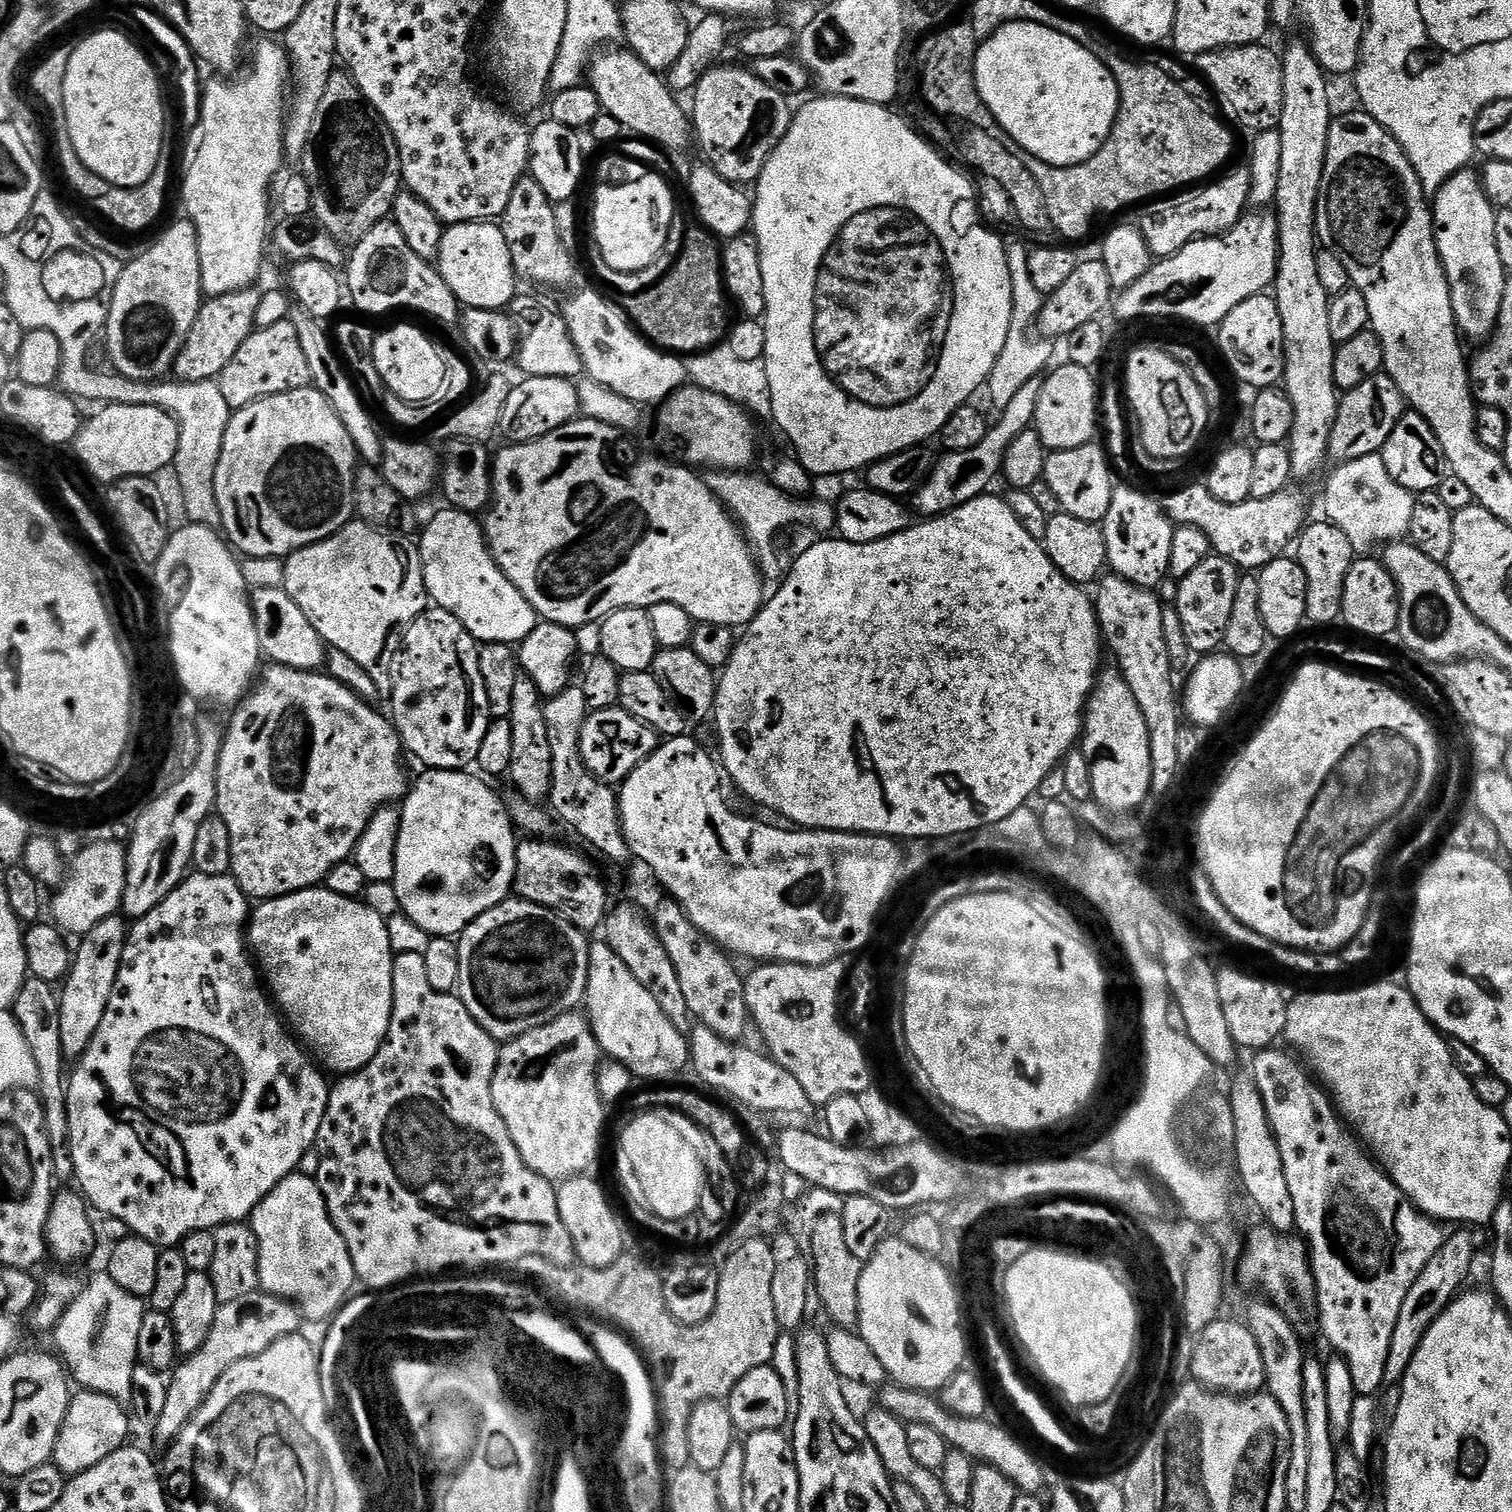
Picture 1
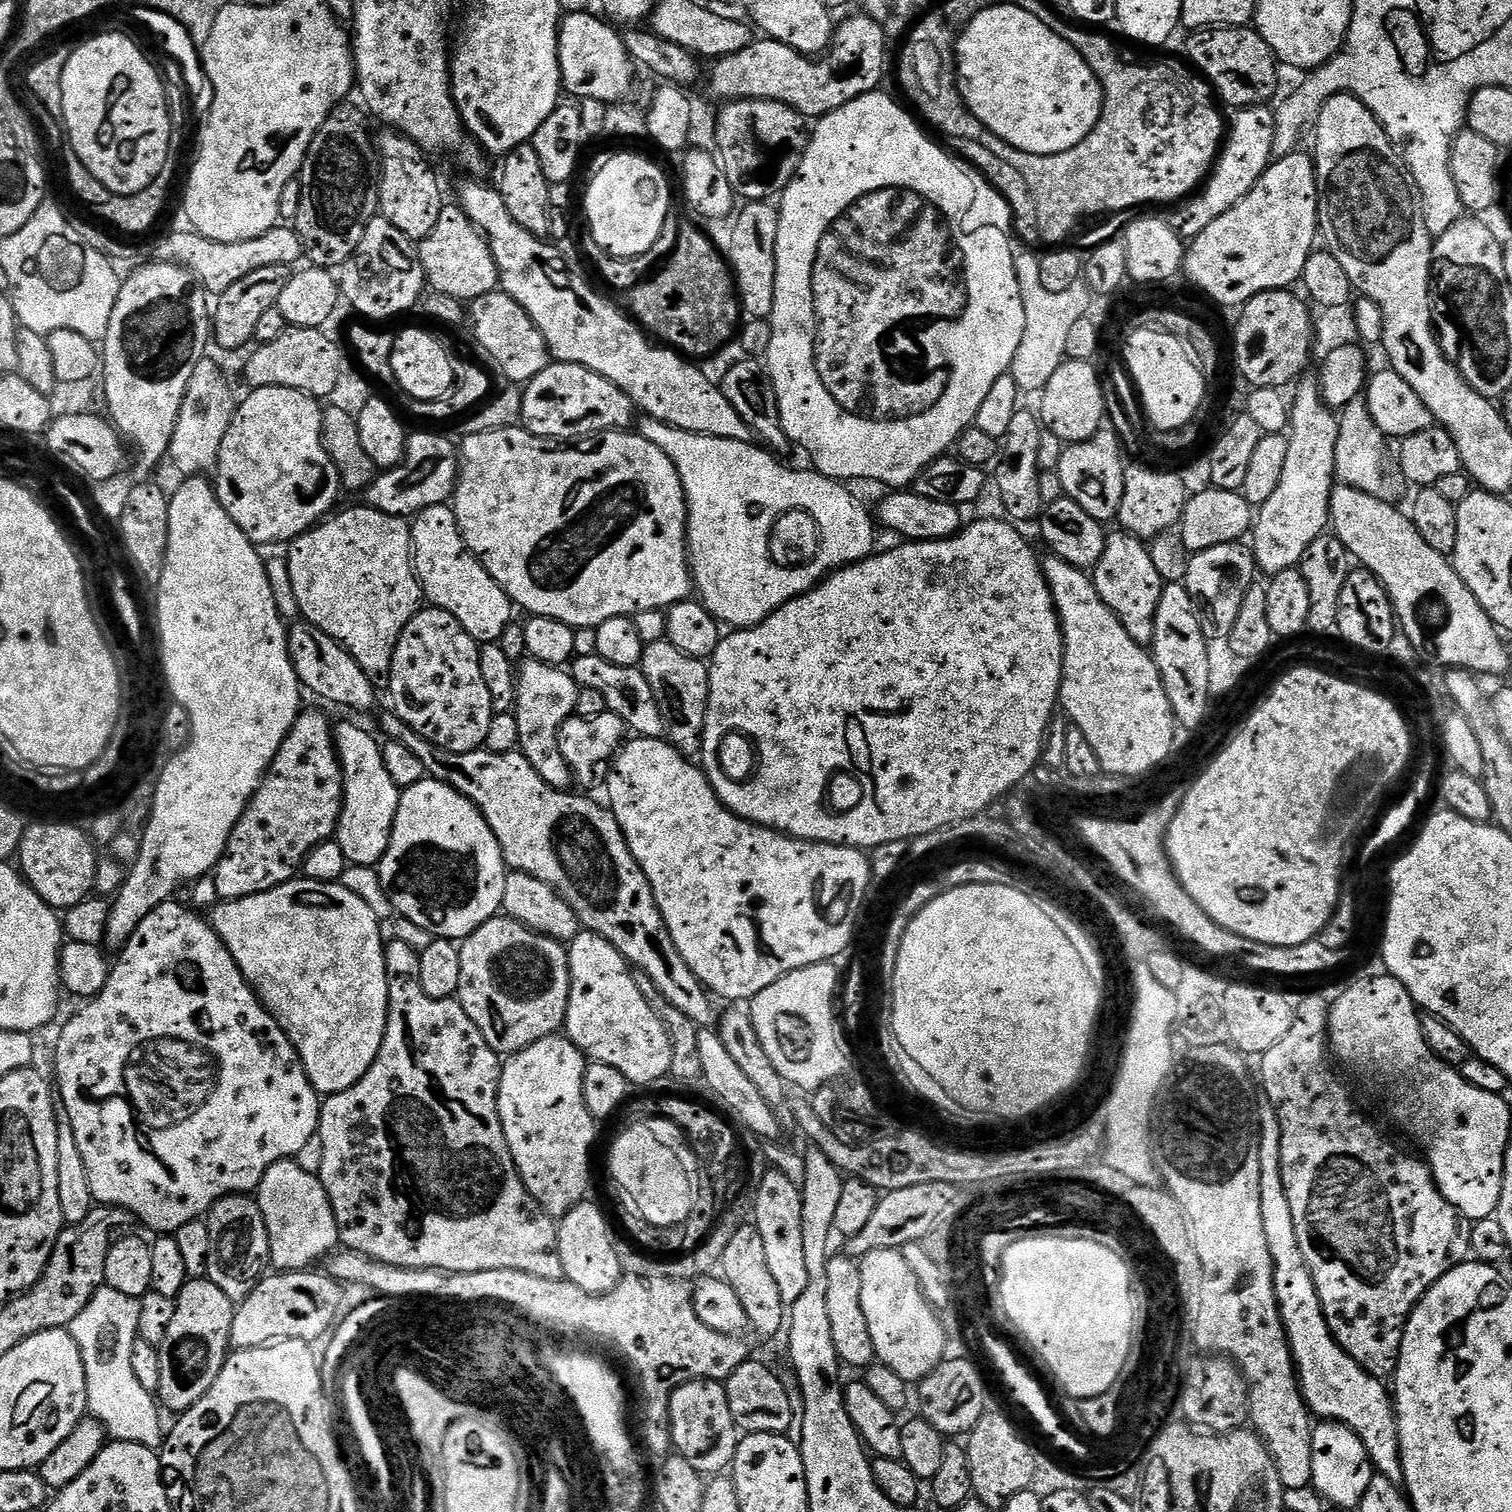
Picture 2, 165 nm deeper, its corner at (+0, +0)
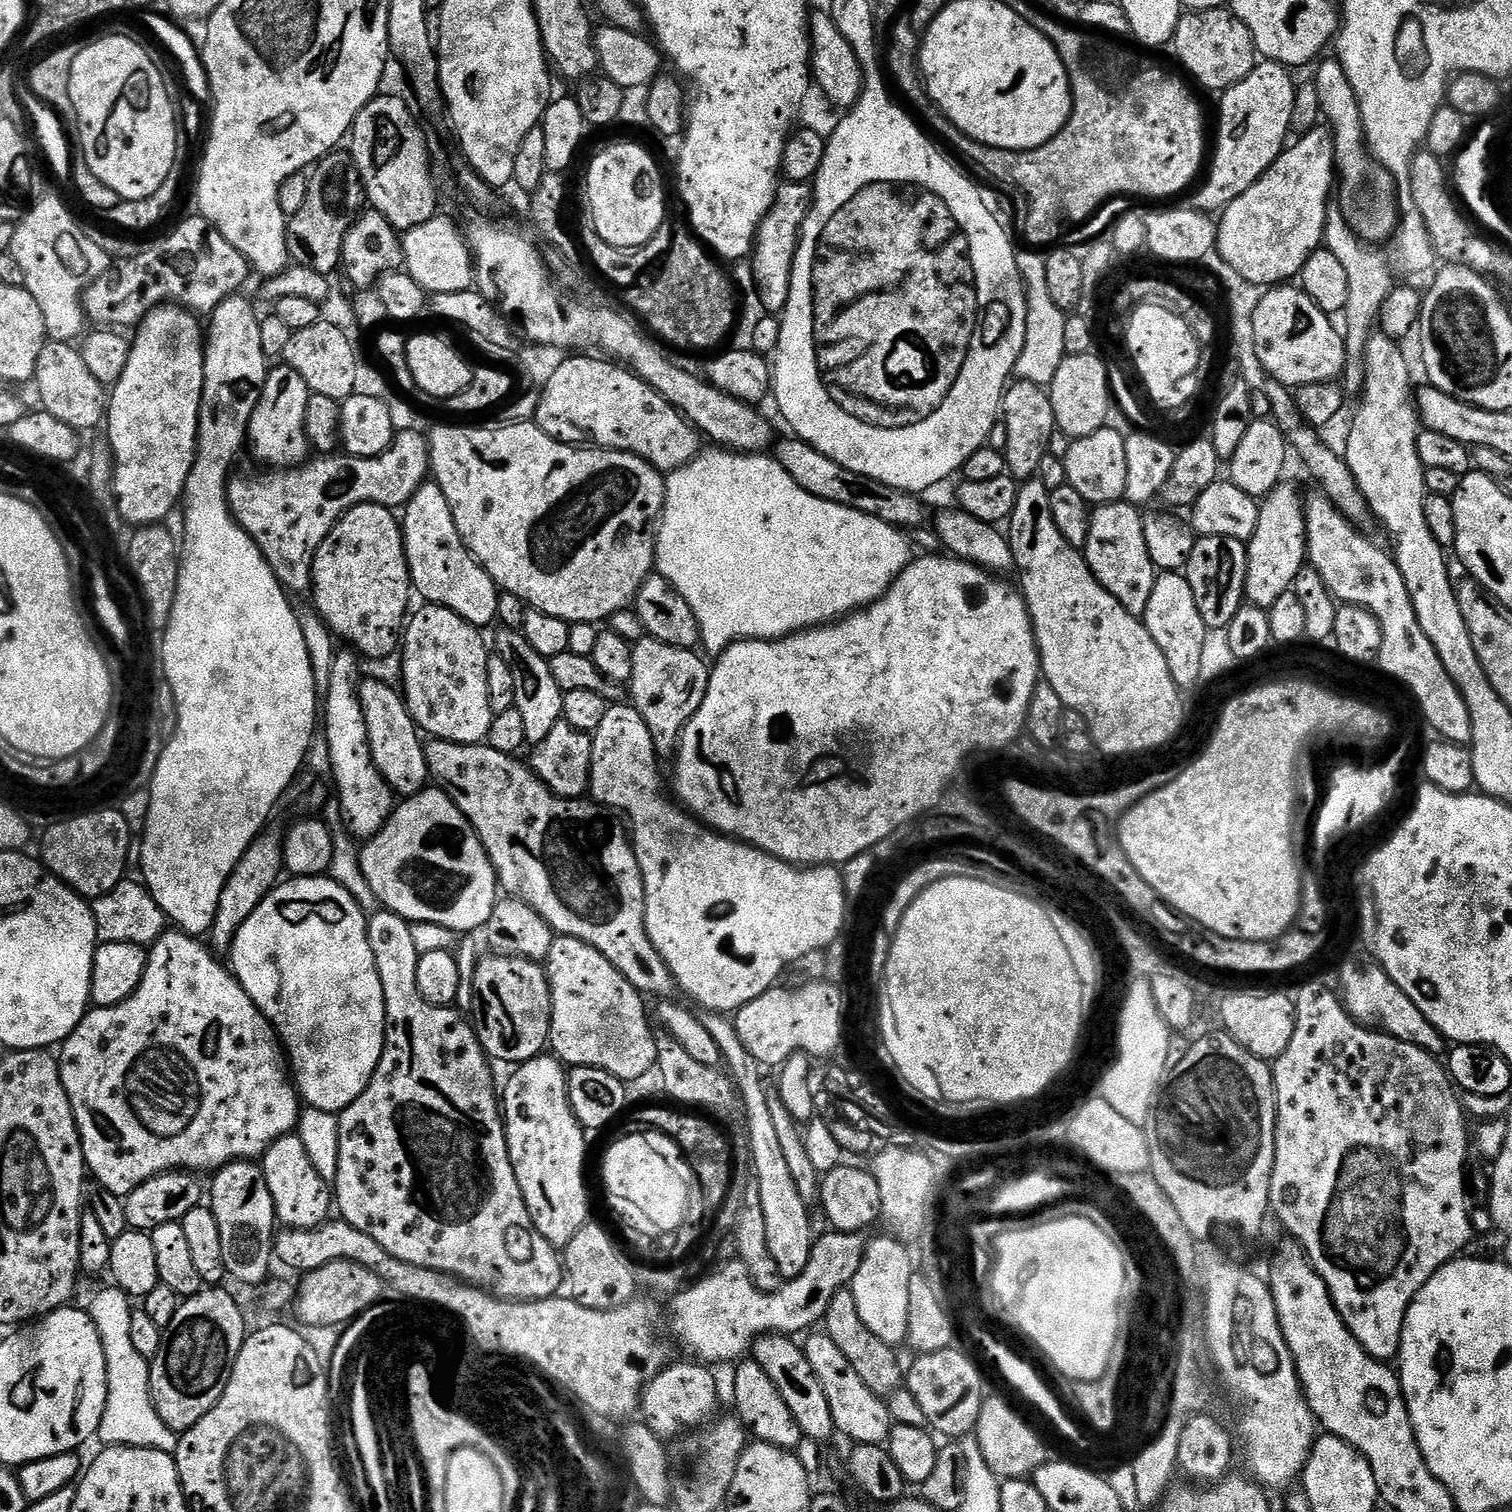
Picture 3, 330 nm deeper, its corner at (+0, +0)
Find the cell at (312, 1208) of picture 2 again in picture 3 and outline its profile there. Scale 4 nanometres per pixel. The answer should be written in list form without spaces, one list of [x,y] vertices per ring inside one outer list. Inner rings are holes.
[[[289,1134],[275,1140],[264,1151],[262,1167],[266,1174],[266,1186],[270,1186],[270,1198],[274,1198],[276,1219],[283,1227],[317,1228],[329,1219],[334,1208],[333,1189],[329,1181],[323,1180],[318,1170],[314,1170],[299,1136]]]

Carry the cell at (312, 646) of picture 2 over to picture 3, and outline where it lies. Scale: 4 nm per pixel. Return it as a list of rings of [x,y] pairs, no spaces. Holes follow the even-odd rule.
[[[368,678],[361,679],[358,687],[374,766],[378,766],[378,774],[382,774],[397,797],[407,798],[429,787],[430,777],[424,754],[425,741],[408,713],[405,697],[395,690],[384,680]]]

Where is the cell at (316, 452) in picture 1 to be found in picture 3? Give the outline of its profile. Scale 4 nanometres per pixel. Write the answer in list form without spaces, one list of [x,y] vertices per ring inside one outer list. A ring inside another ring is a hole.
[[[273,367],[264,380],[260,400],[249,418],[246,440],[250,446],[252,443],[253,454],[262,463],[269,464],[269,469],[287,470],[309,459],[310,445],[304,433],[304,422],[310,393],[306,382],[302,382],[293,368],[279,367]]]

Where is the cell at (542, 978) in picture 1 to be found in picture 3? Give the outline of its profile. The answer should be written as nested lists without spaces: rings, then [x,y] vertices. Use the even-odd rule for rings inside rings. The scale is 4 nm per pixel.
[[[481,955],[474,970],[470,1020],[485,1056],[519,1066],[549,1047],[552,1034],[552,995],[547,971],[537,961],[517,956]]]

